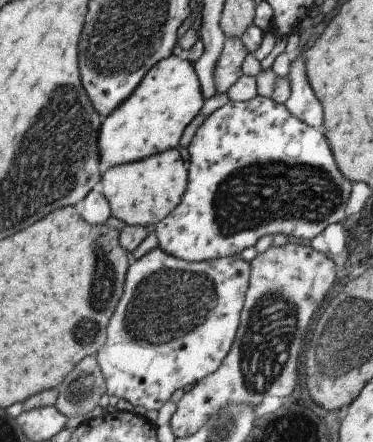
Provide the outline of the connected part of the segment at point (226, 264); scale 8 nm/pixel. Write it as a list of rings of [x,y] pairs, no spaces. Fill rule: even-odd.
[[[154,247],[128,265],[122,295],[108,319],[104,343],[95,354],[100,375],[104,377],[105,393],[124,399],[131,406],[158,411],[174,391],[186,385],[194,386],[196,381],[214,373],[235,339],[248,271],[249,263],[238,254],[195,263],[176,259],[160,251],[160,247]]]

